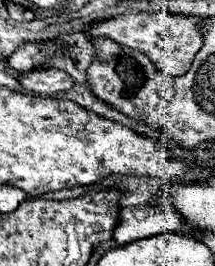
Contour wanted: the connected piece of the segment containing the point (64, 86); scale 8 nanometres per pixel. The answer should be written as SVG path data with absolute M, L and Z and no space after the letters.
M33 68L29 72L19 74L19 82L23 88L35 94L47 94L47 96L55 96L73 86L73 80L69 78L69 74L57 68Z

